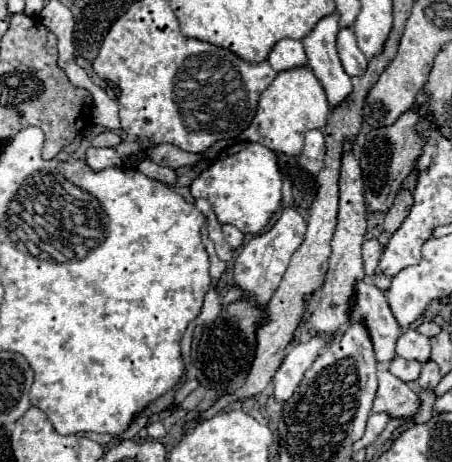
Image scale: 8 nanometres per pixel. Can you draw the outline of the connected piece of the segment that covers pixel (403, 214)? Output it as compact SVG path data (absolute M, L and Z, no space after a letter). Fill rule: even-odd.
M399 190L397 198L395 198L393 206L387 210L385 222L383 222L383 226L389 234L393 234L403 224L403 220L407 218L411 206L413 206L413 194L409 190Z

